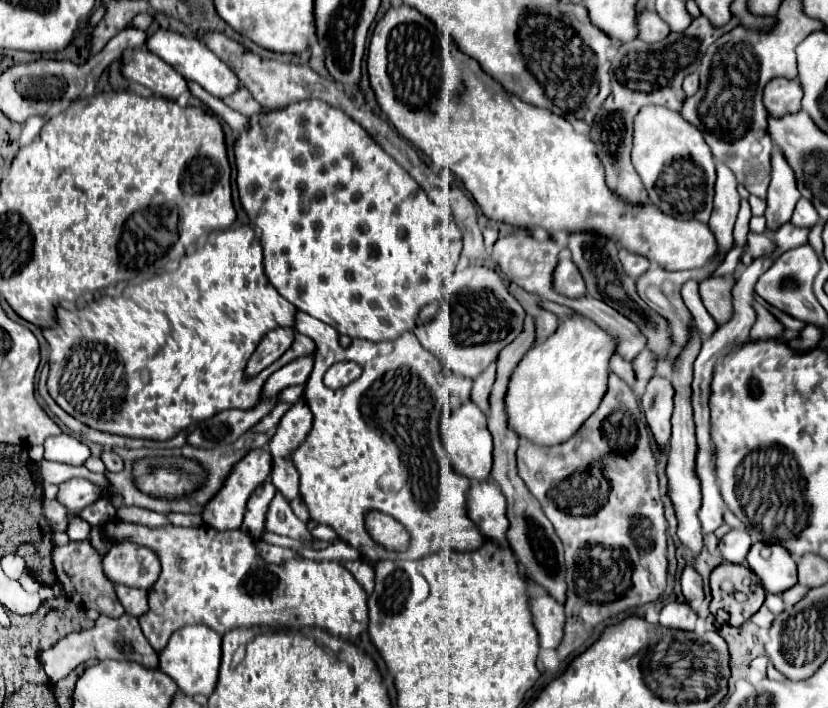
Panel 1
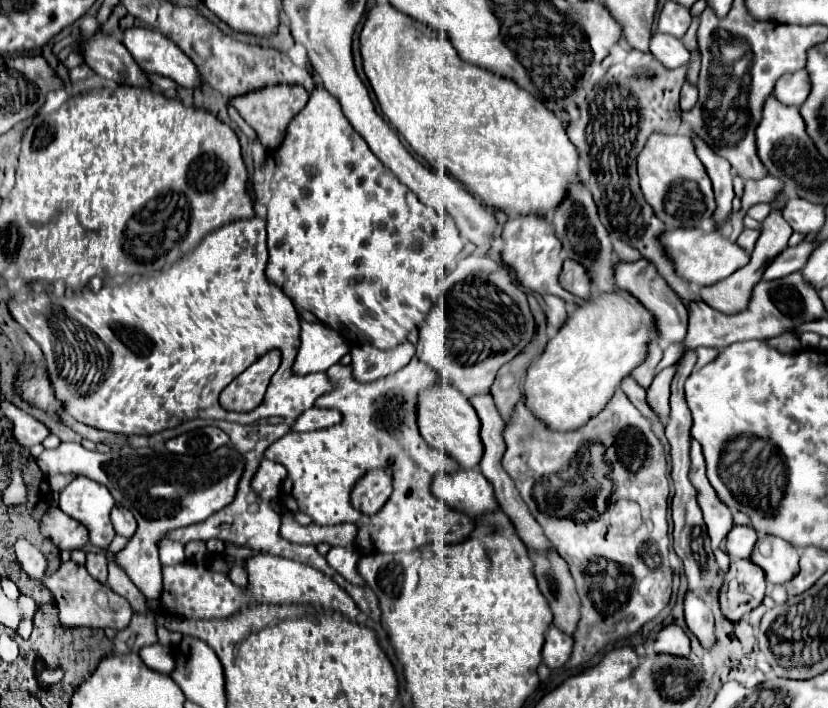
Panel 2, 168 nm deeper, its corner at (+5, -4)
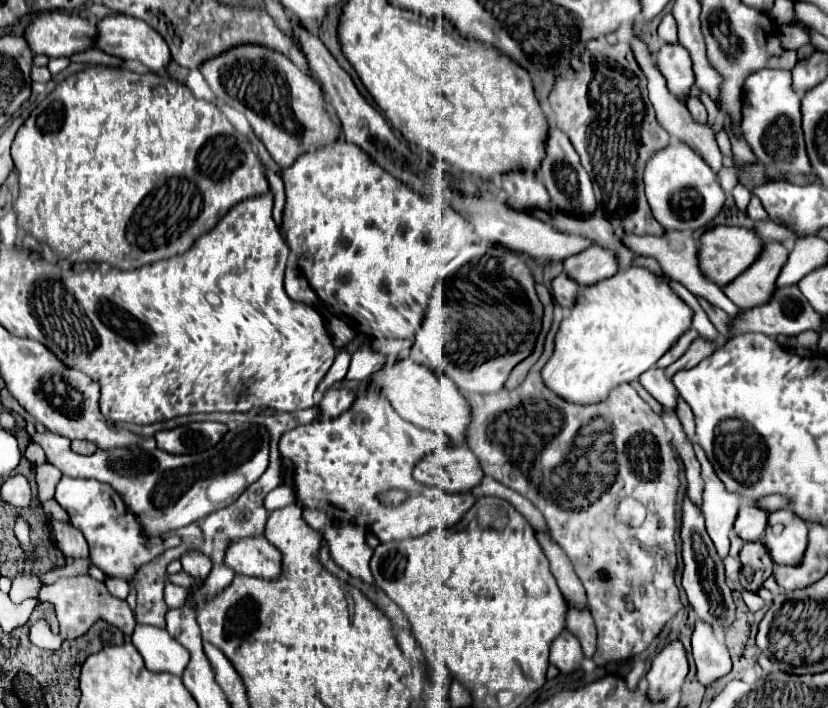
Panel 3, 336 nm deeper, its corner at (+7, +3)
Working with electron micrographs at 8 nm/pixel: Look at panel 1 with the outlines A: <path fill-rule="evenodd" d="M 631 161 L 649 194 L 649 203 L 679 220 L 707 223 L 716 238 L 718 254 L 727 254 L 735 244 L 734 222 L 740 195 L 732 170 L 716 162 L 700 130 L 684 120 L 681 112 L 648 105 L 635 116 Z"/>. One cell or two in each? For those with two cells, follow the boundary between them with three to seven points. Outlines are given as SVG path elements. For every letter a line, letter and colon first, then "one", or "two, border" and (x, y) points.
A: two, border (716, 162), (714, 164), (716, 177), (714, 181), (712, 210), (707, 223)

